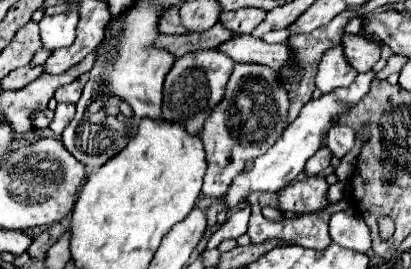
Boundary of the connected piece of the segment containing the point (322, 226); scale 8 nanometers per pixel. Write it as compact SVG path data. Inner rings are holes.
M253 192L247 198L251 204L252 212L249 218L248 229L257 232L253 237L253 244L259 244L269 238L279 238L287 240L291 244L299 244L303 248L315 248L323 250L331 244L329 238L329 214L327 212L317 212L317 214L303 214L299 218L285 218L281 222L261 222L261 206L259 198L261 192Z

